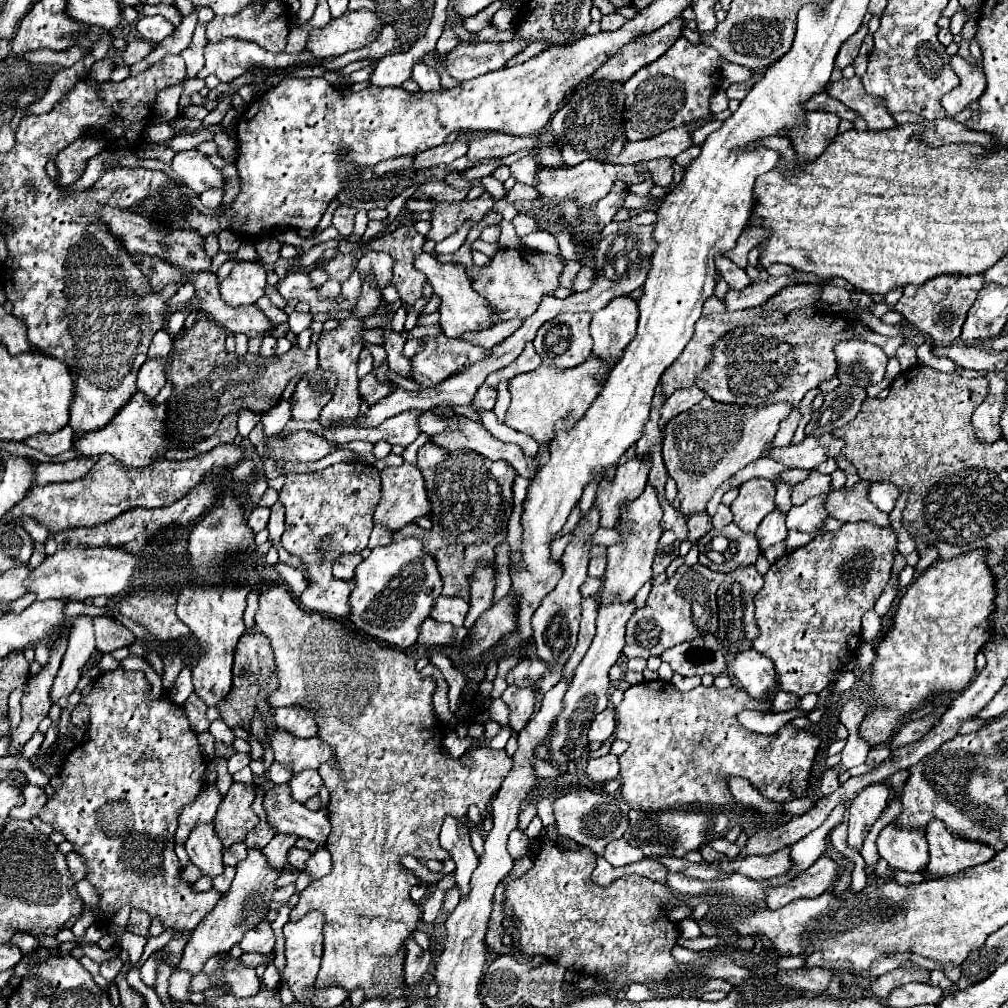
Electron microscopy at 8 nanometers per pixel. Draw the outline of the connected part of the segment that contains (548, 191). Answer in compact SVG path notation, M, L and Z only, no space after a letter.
M663 157L657 161L641 161L635 165L615 165L615 163L599 163L599 161L583 161L577 167L563 167L563 169L539 169L539 183L537 183L537 191L541 195L541 199L545 203L549 201L559 201L559 199L577 199L583 201L587 205L597 203L601 197L605 197L609 193L609 189L613 187L613 181L629 181L631 185L637 185L641 181L645 181L645 175L651 175L655 185L667 187L673 183L673 169L675 161L671 157Z

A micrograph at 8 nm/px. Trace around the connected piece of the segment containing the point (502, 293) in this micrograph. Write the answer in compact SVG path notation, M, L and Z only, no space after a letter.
M501 249L493 257L491 265L475 269L473 289L477 289L477 293L489 301L491 309L499 313L501 321L507 321L513 317L527 319L533 311L537 311L541 297L545 293L551 295L559 287L557 279L561 271L563 271L563 263L561 263L561 257L557 255L551 255L551 253L533 255L527 251L523 251L521 255L521 251L515 251L515 249Z

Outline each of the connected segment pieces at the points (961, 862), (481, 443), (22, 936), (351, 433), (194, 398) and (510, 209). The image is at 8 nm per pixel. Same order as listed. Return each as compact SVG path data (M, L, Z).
M931 821L927 827L927 843L931 861L927 865L925 879L937 879L939 875L953 875L963 869L981 865L995 855L989 845L979 845L973 841L963 841L949 833L945 823Z
M459 417L459 421L451 421L449 429L441 435L431 437L431 441L449 451L471 449L471 451L485 455L491 461L499 461L499 459L507 461L525 479L533 479L535 469L539 469L537 457L525 457L519 445L503 443L495 439L481 423L475 423L467 417Z
M17 933L17 935L11 937L11 941L21 949L23 955L29 955L29 953L33 953L37 949L37 939L33 935L29 935L29 933Z
M421 411L399 413L397 417L389 417L389 421L383 421L379 427L324 429L322 436L328 441L335 441L339 444L355 440L371 441L371 443L387 441L391 445L409 447L417 439L417 435L419 435L419 429L417 429L419 413Z
M199 319L191 329L181 331L175 343L175 351L171 355L171 365L167 379L173 383L173 395L169 397L169 417L167 417L167 427L171 435L177 435L181 443L193 443L199 439L205 439L215 433L219 421L227 413L235 413L239 409L249 409L253 413L265 413L273 405L279 403L283 391L287 389L289 381L293 377L305 375L313 369L319 367L317 361L317 347L315 343L309 345L307 351L301 351L297 345L293 345L285 355L275 355L275 357L257 357L247 353L245 357L237 357L235 353L227 353L225 349L225 330L211 319Z
M503 197L503 199L500 199L499 201L496 201L491 211L500 212L503 219L507 221L512 221L518 214L515 207L509 204L505 200L505 197Z

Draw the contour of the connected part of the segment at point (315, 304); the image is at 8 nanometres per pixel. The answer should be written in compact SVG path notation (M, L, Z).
M291 271L287 273L285 279L279 281L277 291L283 295L283 299L291 301L291 299L299 299L311 305L311 313L327 313L331 307L339 305L345 301L343 295L335 297L335 299L321 299L319 289L313 285L313 281L309 279L307 273L303 271Z

